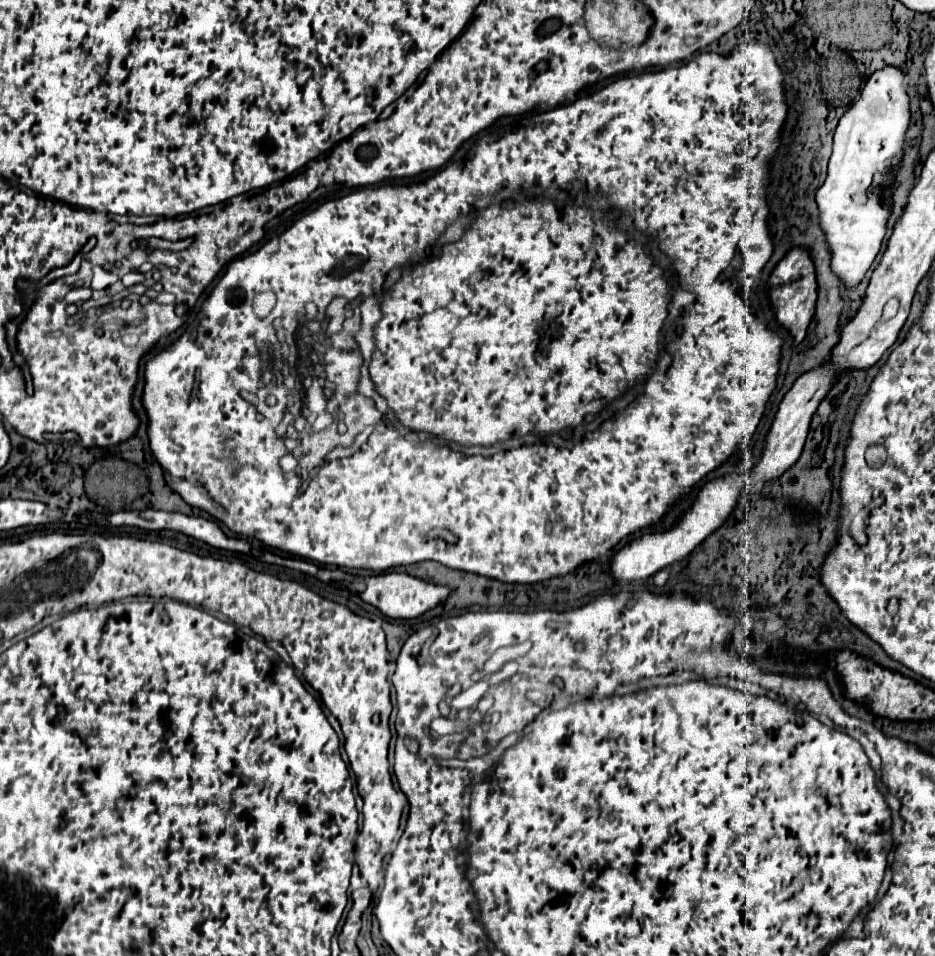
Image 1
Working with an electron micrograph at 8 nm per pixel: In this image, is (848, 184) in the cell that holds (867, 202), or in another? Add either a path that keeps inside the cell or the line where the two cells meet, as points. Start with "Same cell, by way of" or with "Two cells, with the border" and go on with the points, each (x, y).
Same cell, by way of (870, 206), (846, 212)

